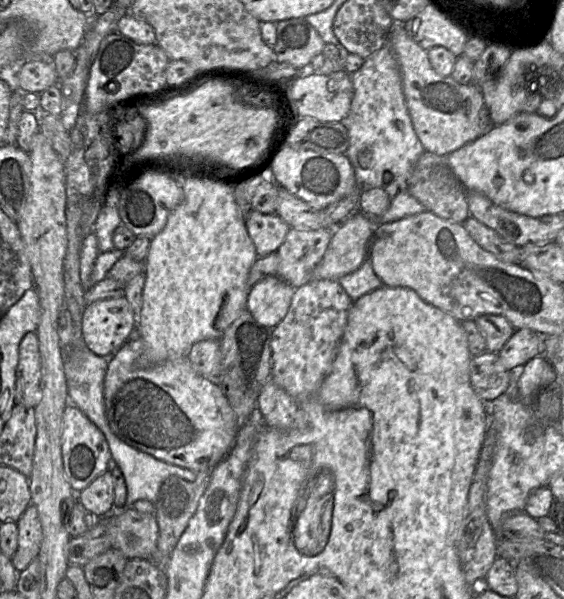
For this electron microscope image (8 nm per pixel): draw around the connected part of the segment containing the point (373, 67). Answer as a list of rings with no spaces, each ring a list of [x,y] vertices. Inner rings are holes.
[[[389,34],[388,41],[383,47],[365,59],[361,68],[351,74],[351,80],[353,85],[353,98],[350,111],[341,123],[348,130],[349,146],[345,155],[353,167],[355,178],[359,185],[359,199],[363,190],[372,188],[382,188],[388,195],[390,205],[387,211],[381,216],[370,217],[375,226],[426,211],[427,209],[409,193],[407,187],[407,180],[412,169],[425,150],[414,131],[407,109],[399,65],[389,42]],[[385,172],[392,173],[393,179],[390,183],[384,185],[383,174]]]

